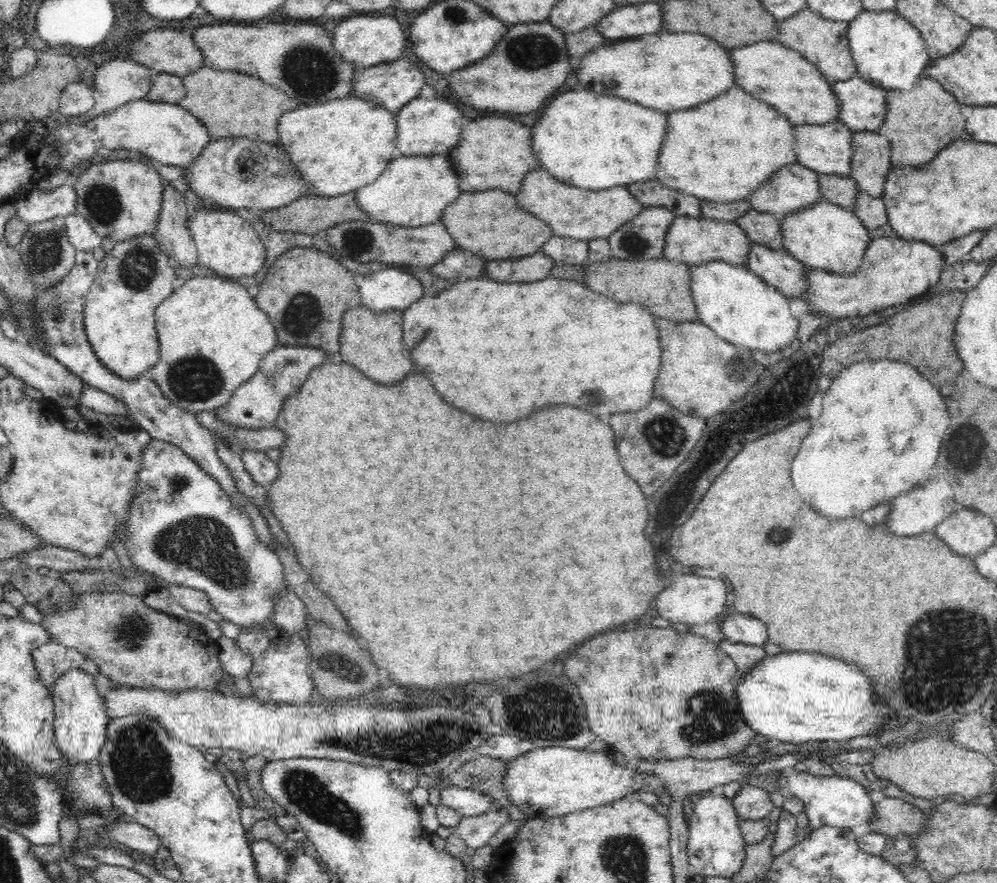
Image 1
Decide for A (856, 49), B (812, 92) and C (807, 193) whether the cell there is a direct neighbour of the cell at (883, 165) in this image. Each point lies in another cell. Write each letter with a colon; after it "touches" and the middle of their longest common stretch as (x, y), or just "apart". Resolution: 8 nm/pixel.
A: apart
B: apart
C: apart

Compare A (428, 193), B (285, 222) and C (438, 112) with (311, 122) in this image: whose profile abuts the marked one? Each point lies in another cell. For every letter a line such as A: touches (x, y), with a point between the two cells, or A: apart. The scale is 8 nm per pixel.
A: touches (377, 177)
B: touches (337, 195)
C: touches (394, 135)

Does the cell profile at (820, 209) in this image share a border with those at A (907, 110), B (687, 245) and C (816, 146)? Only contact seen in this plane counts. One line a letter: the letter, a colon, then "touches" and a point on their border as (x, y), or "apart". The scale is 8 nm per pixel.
A: apart
B: apart
C: apart

